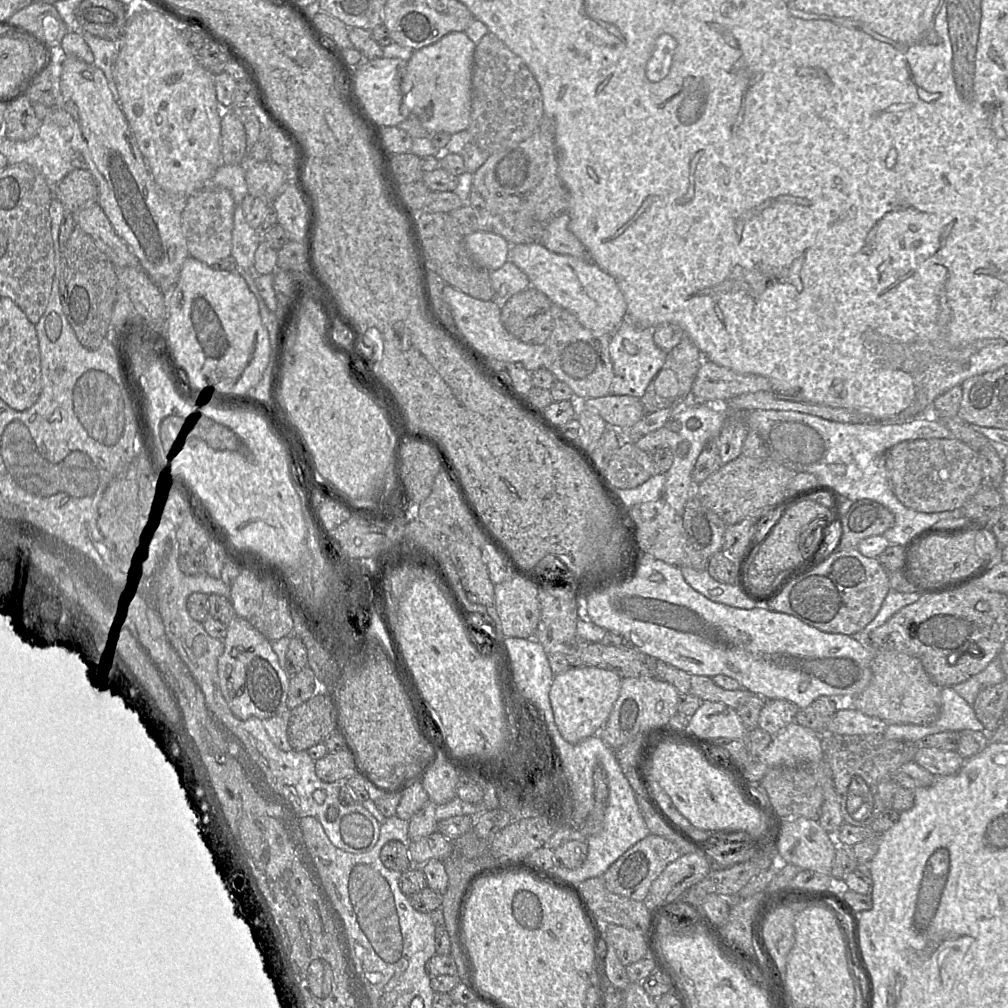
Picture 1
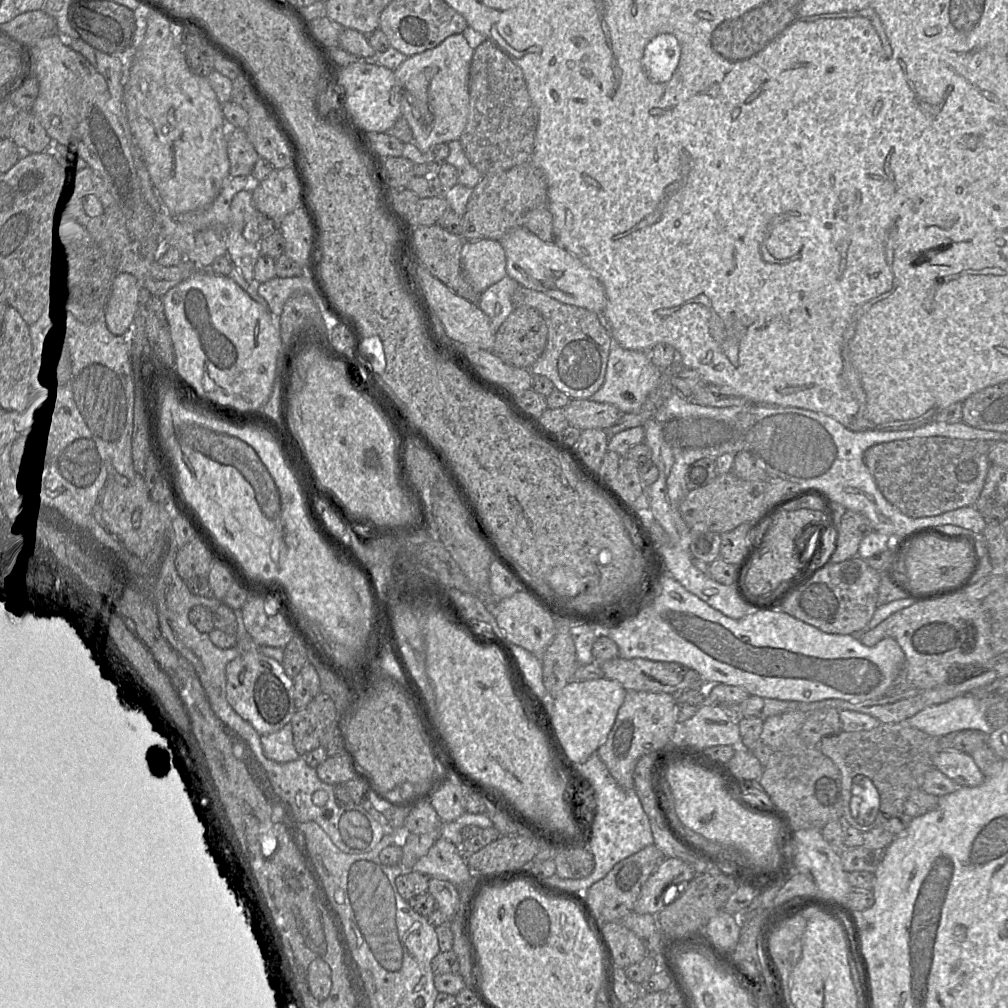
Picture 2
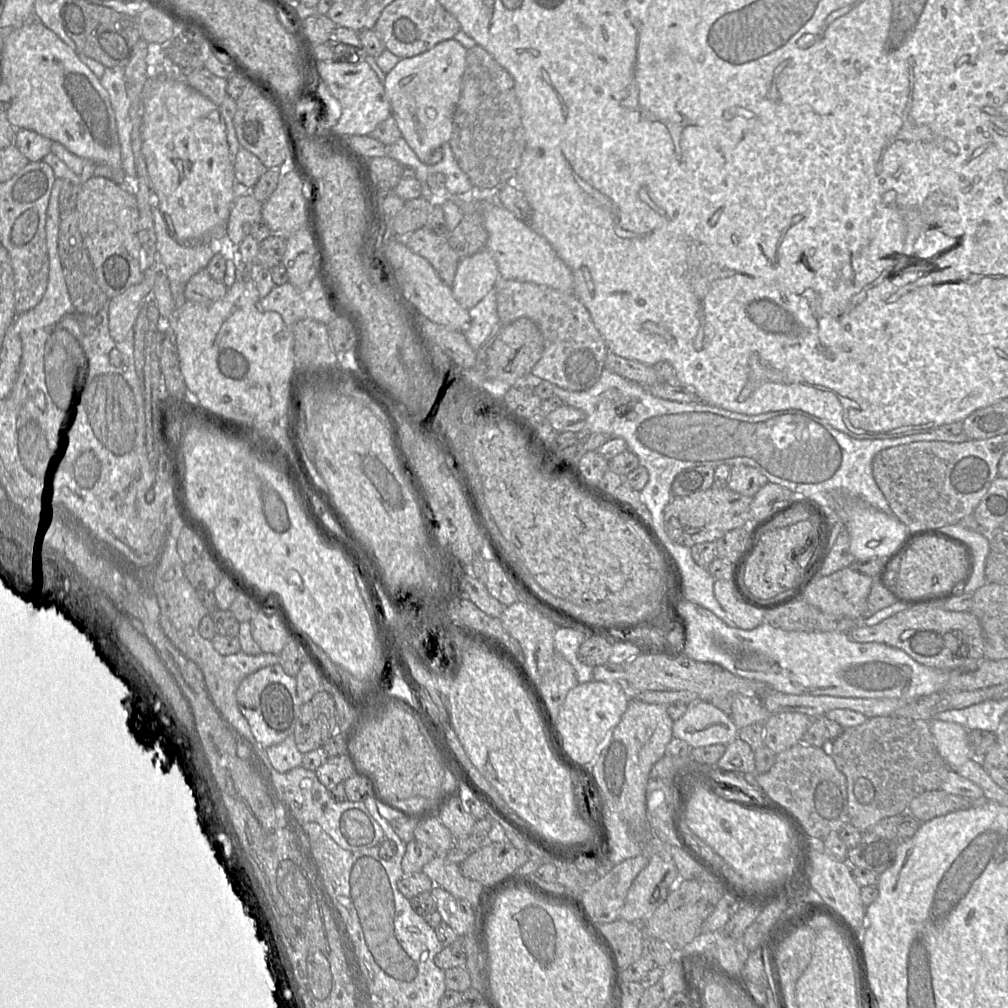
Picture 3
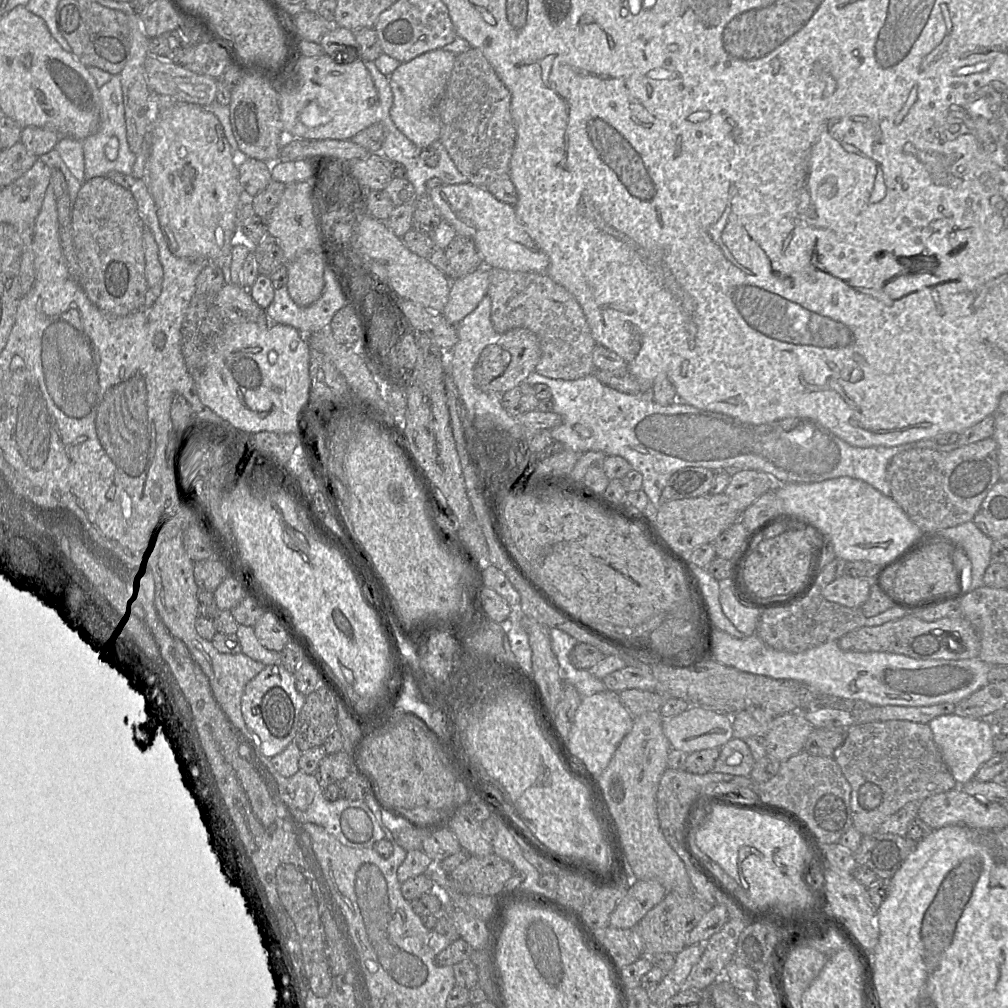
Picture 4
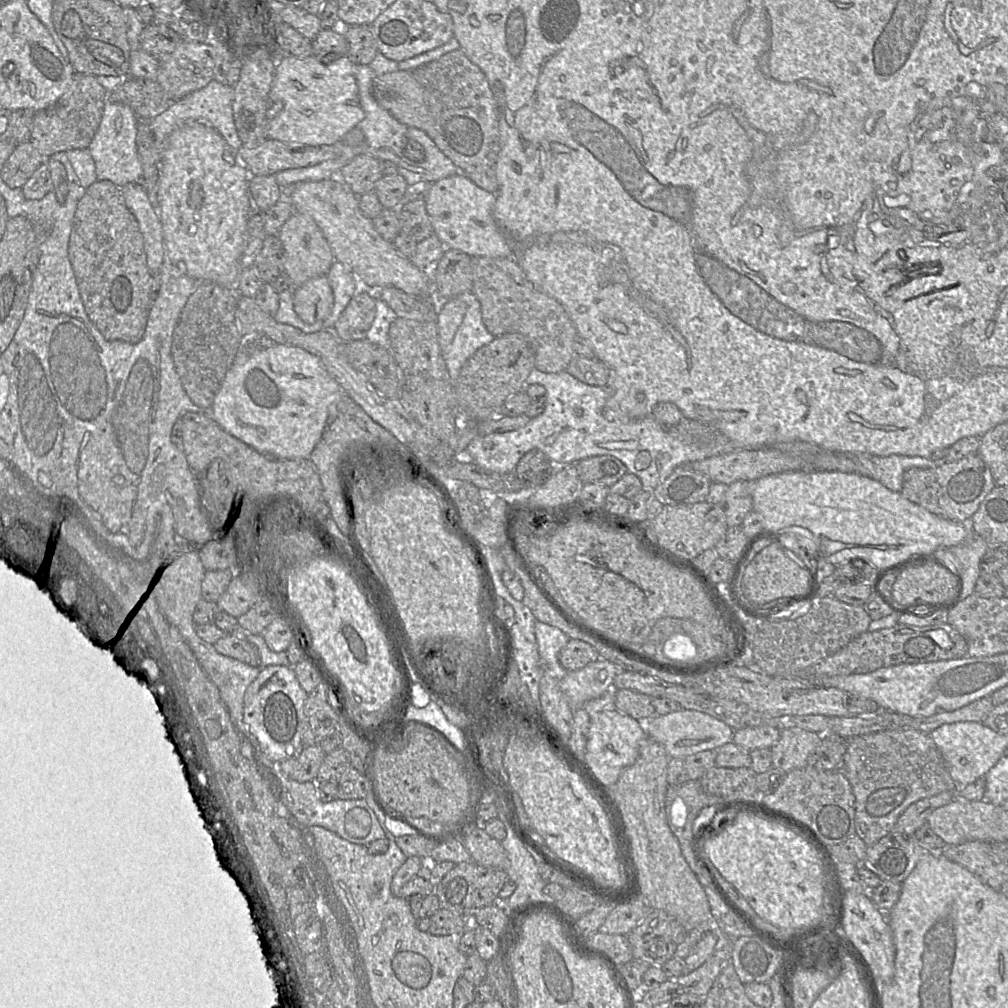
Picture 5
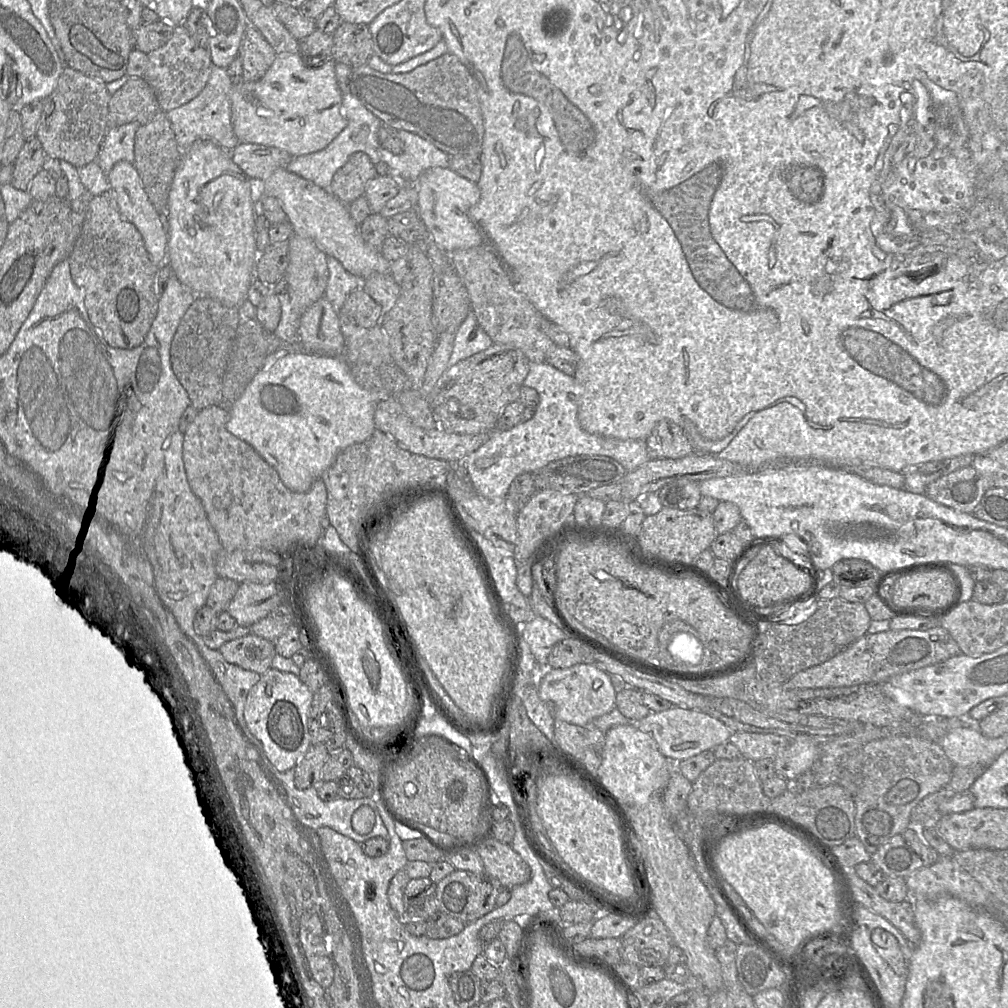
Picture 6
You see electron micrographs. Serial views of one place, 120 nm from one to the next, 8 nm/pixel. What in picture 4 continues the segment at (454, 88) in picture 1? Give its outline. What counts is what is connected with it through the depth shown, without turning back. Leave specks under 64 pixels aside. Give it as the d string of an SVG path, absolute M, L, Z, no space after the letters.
M442 48L431 50L401 63L389 76L393 94L390 116L400 132L421 149L440 139L437 104L444 94L456 56Z

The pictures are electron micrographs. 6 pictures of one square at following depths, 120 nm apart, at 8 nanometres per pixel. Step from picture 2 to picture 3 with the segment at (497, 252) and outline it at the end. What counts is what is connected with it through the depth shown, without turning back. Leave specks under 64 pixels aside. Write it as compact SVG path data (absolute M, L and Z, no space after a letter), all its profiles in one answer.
M483 249L459 260L452 293L463 308L470 310L488 294L499 277L496 260Z

